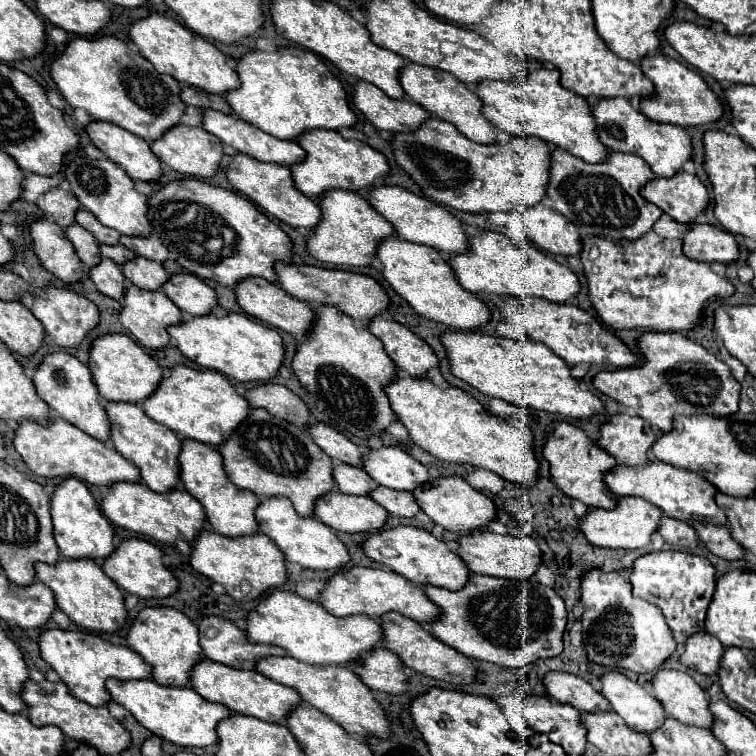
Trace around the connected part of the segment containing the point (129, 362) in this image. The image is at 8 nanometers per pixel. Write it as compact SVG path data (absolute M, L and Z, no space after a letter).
M105 333L91 341L89 369L93 375L93 383L97 385L99 395L105 401L141 403L155 391L163 377L161 367L131 337L121 333Z

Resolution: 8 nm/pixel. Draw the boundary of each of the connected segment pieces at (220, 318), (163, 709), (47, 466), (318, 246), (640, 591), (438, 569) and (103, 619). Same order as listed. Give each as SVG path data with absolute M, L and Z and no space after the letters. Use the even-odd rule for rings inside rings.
M209 313L201 317L191 317L187 321L171 325L167 331L177 349L187 359L237 381L267 381L277 375L283 363L283 343L279 333L243 313Z
M107 679L105 687L111 693L111 699L123 705L145 729L181 747L215 745L217 743L215 727L221 719L229 715L229 709L225 705L205 701L191 687L163 687L153 679L141 679L141 681Z
M51 417L45 425L35 421L21 421L13 445L17 453L23 457L25 465L43 477L77 477L91 485L111 485L115 481L139 481L139 471L125 459L115 453L107 443L83 433L63 419Z
M329 189L319 199L321 221L313 229L313 235L307 237L307 251L323 261L333 265L349 265L349 267L365 267L375 257L375 247L383 237L393 235L393 227L385 221L359 193Z
M687 551L645 553L635 559L629 581L635 597L641 597L661 609L677 643L683 643L691 633L703 629L705 611L715 591L715 569L705 557Z
M399 525L389 531L377 531L369 535L361 547L369 559L403 575L405 579L417 585L435 585L435 587L447 587L455 591L455 589L461 589L469 577L469 571L465 563L461 561L461 557L449 551L445 543L435 539L429 531L419 529L419 527Z
M59 559L55 565L47 563L37 563L35 565L35 575L39 581L43 581L55 595L57 607L67 613L67 617L77 623L79 627L87 631L117 631L123 627L127 619L127 611L123 605L125 593L103 573L99 563L93 559Z

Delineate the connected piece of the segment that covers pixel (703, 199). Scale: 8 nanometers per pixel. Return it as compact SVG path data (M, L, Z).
M677 171L673 177L651 179L641 187L641 195L679 223L693 223L709 203L705 185L685 171Z

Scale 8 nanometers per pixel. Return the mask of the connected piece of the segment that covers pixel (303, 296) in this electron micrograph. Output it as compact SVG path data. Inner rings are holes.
M275 263L275 273L279 279L279 287L283 287L289 295L301 299L301 301L311 301L311 303L329 303L339 307L343 313L347 313L353 321L367 325L375 315L379 315L387 305L389 299L381 285L361 273L353 271L341 271L341 269L323 269L323 267L311 267L311 265L295 265L295 263Z

